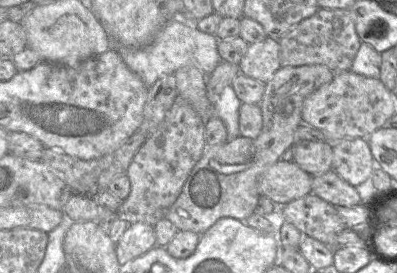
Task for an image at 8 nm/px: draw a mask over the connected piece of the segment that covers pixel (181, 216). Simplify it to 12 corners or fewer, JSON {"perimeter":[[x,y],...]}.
{"perimeter":[[324,65],[280,67],[262,129],[207,145],[167,218],[203,234],[255,212],[261,175],[296,143]]}

